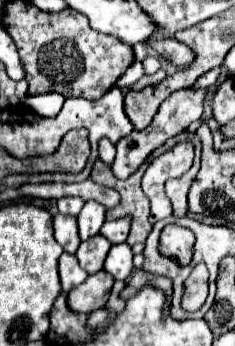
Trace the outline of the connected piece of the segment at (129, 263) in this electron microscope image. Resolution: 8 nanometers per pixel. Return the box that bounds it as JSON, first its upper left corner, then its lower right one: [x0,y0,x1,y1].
[105,242,133,280]

